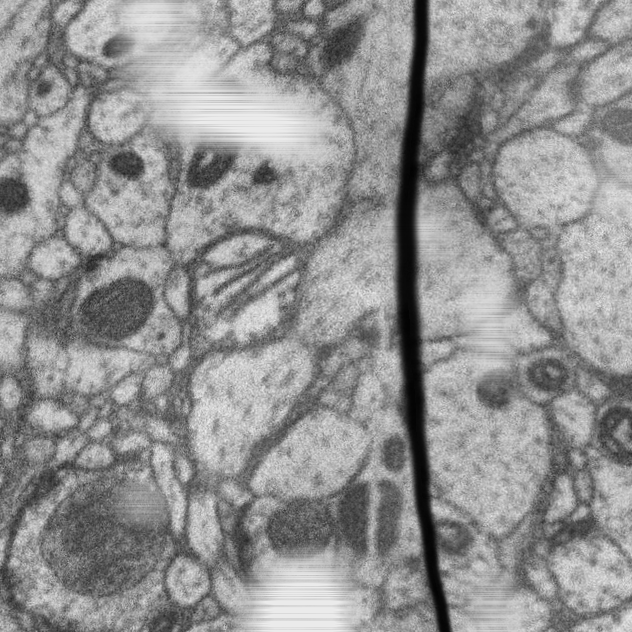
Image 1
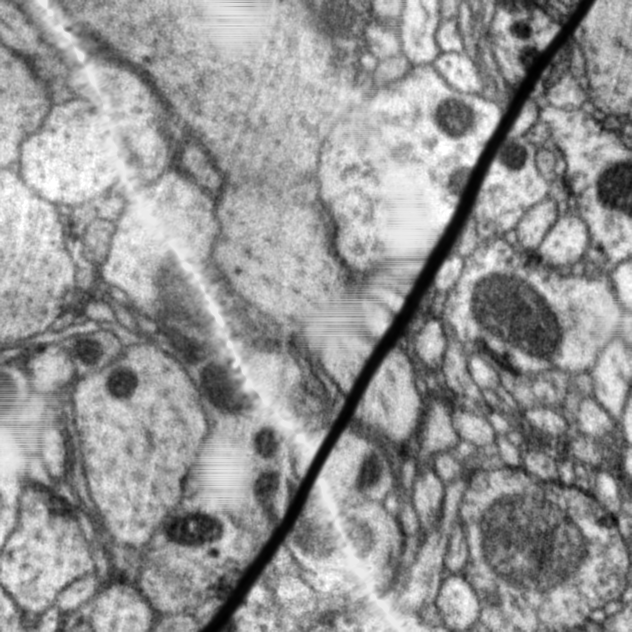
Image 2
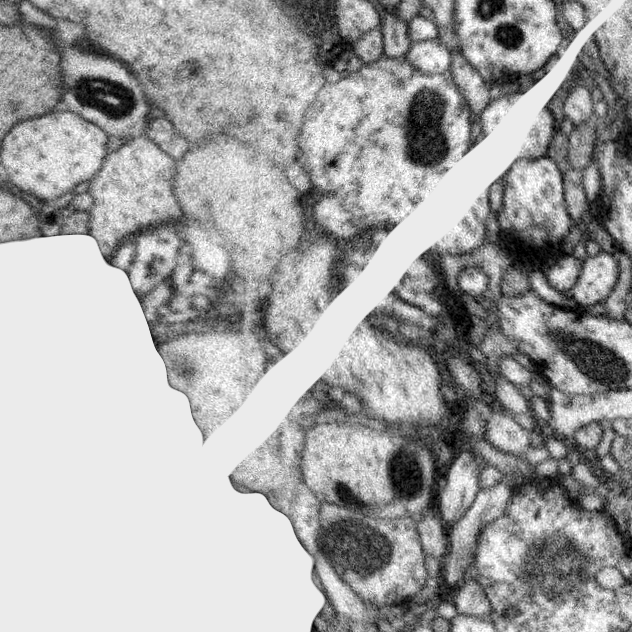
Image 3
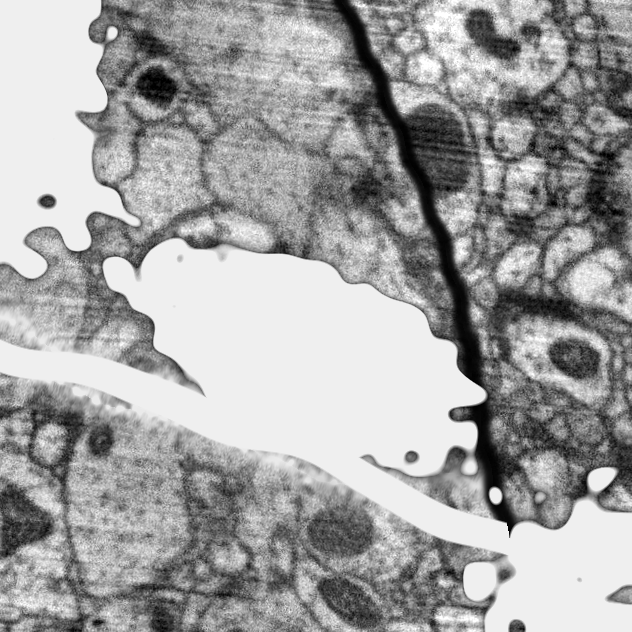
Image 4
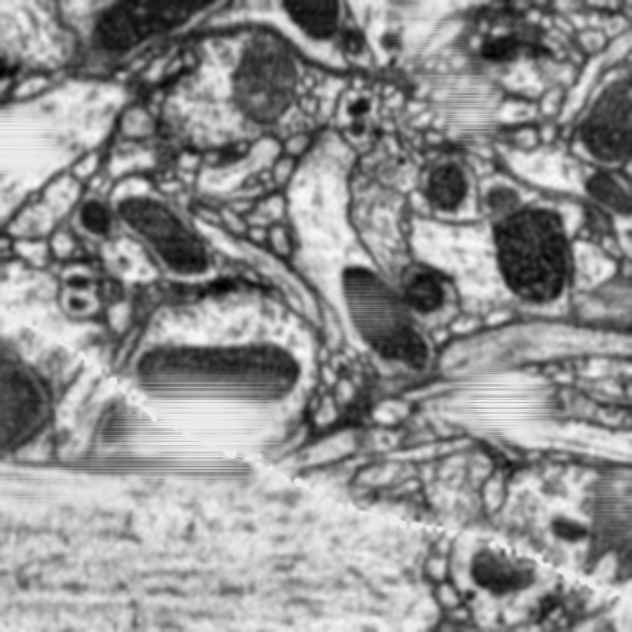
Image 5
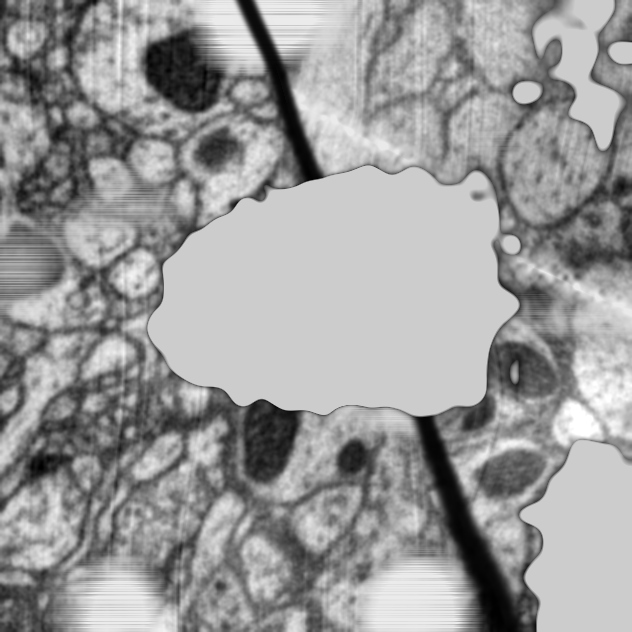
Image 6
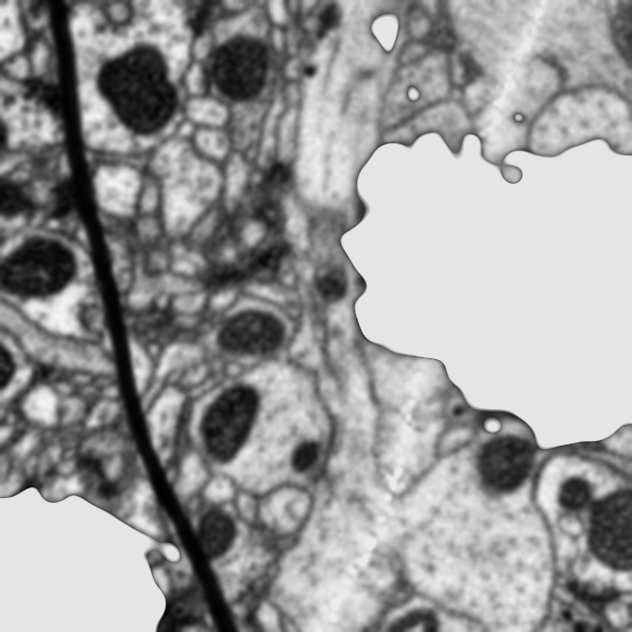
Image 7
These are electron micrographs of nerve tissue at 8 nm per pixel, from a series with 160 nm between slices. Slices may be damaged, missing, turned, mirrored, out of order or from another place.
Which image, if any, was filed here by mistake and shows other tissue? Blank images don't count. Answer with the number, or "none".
5

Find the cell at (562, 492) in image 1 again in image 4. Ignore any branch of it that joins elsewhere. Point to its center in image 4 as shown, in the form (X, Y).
(49, 442)

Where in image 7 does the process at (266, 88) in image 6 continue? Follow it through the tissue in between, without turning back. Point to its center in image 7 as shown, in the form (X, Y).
(205, 111)

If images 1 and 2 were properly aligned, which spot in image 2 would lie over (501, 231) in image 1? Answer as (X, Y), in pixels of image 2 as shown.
(119, 221)

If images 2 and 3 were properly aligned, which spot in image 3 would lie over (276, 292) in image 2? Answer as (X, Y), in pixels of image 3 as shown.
(247, 268)

